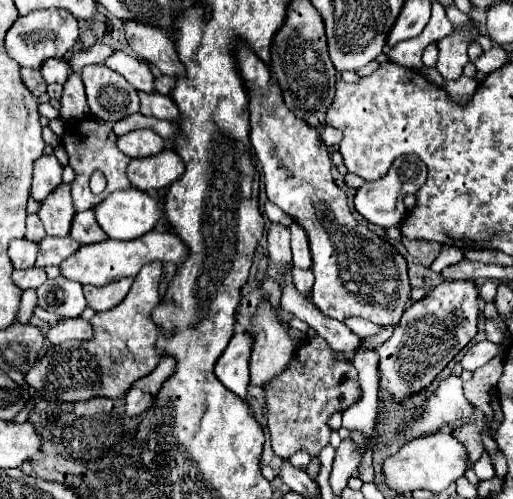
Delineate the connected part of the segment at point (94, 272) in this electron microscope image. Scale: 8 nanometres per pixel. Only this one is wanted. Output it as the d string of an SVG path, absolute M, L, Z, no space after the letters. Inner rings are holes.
M148 232L136 240L118 242L118 240L104 240L98 244L82 246L78 252L74 252L64 264L60 264L60 272L68 280L76 280L80 284L92 284L92 286L104 286L110 282L116 282L124 276L136 276L140 268L148 262L160 260L160 262L174 262L180 264L188 256L188 250L180 244L180 240L170 232Z

